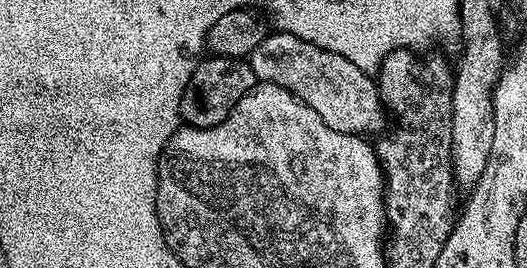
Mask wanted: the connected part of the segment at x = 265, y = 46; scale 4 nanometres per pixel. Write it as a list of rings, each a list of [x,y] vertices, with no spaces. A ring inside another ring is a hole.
[[[273,31],[265,36],[259,47],[255,47],[247,60],[255,71],[258,82],[278,85],[291,91],[296,97],[303,99],[303,103],[310,105],[319,119],[327,123],[327,127],[332,127],[335,131],[377,135],[386,128],[387,110],[381,103],[381,92],[377,89],[376,80],[355,67],[351,59],[335,55],[335,51],[315,47],[315,43],[307,43],[290,33]]]

